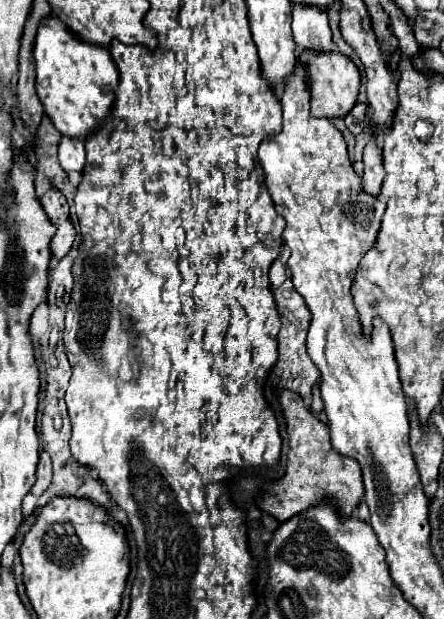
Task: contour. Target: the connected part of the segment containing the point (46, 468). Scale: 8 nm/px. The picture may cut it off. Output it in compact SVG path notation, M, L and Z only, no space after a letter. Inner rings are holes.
M41 452L41 460L37 466L37 482L31 488L31 494L41 496L49 488L49 484L51 484L51 458L47 452Z

